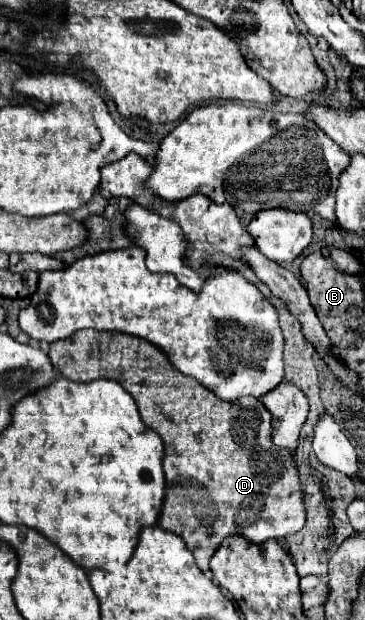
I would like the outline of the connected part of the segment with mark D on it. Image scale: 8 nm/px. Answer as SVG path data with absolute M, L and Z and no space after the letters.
M80 330L76 332L74 336L66 338L66 340L58 340L54 344L50 344L50 352L48 352L48 358L52 362L52 366L56 370L60 370L62 376L70 378L70 380L78 380L78 382L92 382L96 378L114 378L116 382L122 384L122 388L126 392L132 394L132 398L136 400L136 406L140 410L140 418L142 422L156 430L156 434L162 438L164 442L164 458L162 458L162 466L164 466L164 476L166 476L166 490L164 490L164 502L162 502L162 510L160 510L160 518L158 518L158 526L162 526L164 530L168 532L174 532L178 534L184 544L192 550L194 558L196 558L196 564L202 572L208 572L208 562L212 558L212 554L216 552L216 548L222 544L224 538L228 536L244 536L246 540L254 542L254 544L262 544L270 538L284 538L288 534L294 534L298 532L302 526L304 526L304 498L300 494L300 478L296 474L296 464L294 464L294 458L292 454L288 454L286 450L280 450L278 446L272 446L272 416L268 414L268 410L264 410L264 406L260 406L260 400L256 398L240 398L236 402L224 402L220 400L216 394L212 394L210 390L206 390L200 382L196 382L194 378L190 376L184 376L180 374L172 364L170 360L166 358L166 354L162 354L162 350L158 350L156 346L152 346L150 342L142 340L142 338L136 338L136 336L128 336L128 334L122 334L122 332L98 332L98 330Z

